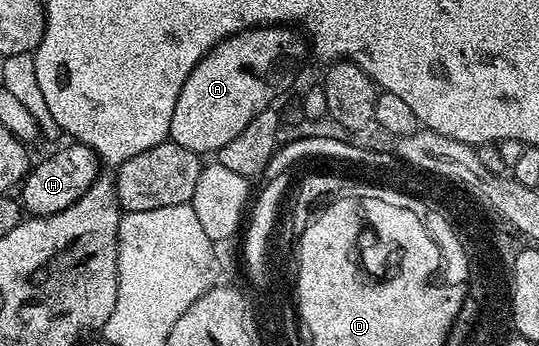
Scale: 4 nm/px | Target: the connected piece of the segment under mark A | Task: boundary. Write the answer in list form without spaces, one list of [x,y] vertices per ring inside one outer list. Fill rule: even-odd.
[[[266,25],[254,29],[244,29],[241,33],[235,33],[233,37],[227,37],[222,43],[218,43],[211,51],[204,56],[202,60],[194,67],[194,71],[190,71],[190,75],[186,79],[186,83],[182,87],[182,91],[178,95],[178,103],[174,107],[174,115],[170,126],[170,139],[174,143],[178,143],[182,147],[186,147],[190,151],[201,155],[215,154],[217,149],[226,147],[226,143],[230,143],[230,139],[234,139],[234,135],[238,135],[238,131],[242,131],[242,127],[246,127],[246,123],[250,123],[250,119],[254,119],[254,115],[258,115],[263,109],[269,108],[273,104],[272,101],[279,93],[284,93],[296,81],[296,72],[300,69],[300,60],[303,59],[304,53],[306,57],[306,41],[303,36],[295,37],[293,30],[288,27],[277,27],[275,25]]]

